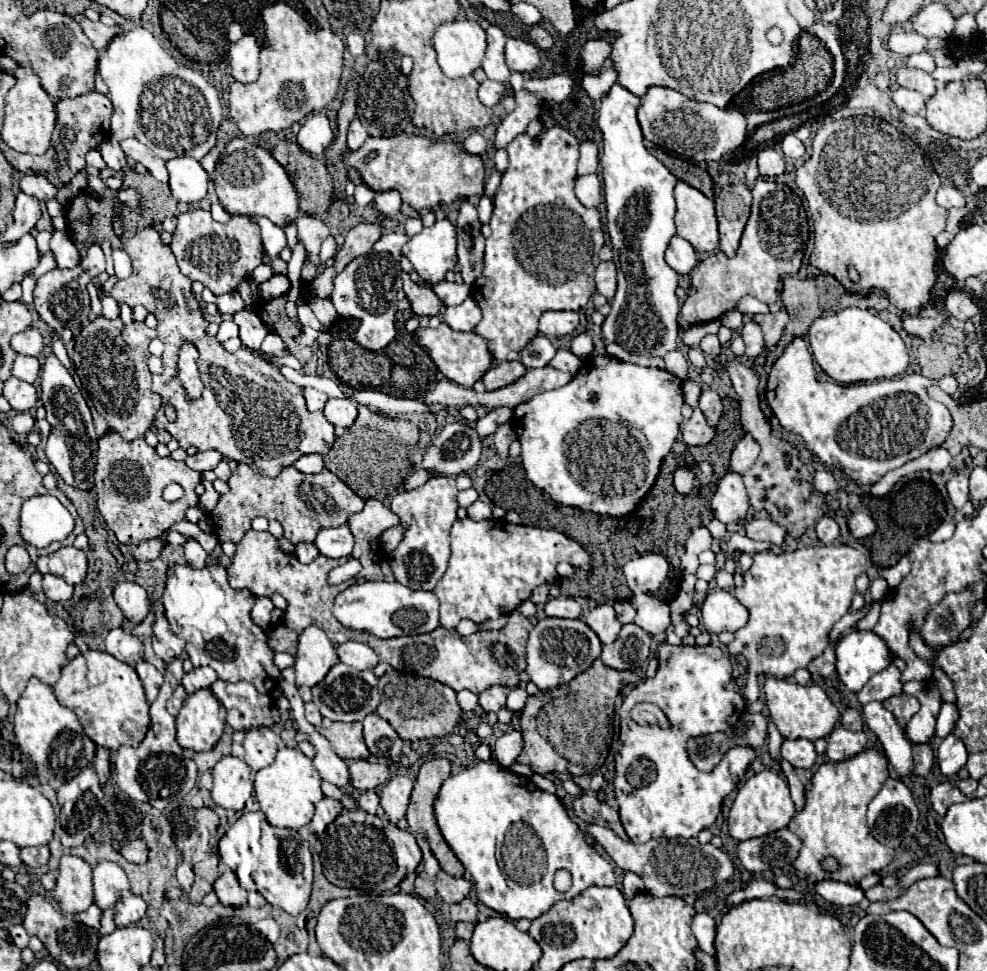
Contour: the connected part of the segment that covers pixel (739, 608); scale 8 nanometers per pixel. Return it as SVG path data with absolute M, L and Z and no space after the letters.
M729 590L709 592L701 606L701 612L703 624L711 634L719 634L723 630L735 632L743 628L749 620L747 608Z

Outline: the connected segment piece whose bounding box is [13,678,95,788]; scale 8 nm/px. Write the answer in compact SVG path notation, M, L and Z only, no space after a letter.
M31 678L25 692L17 700L13 730L17 746L35 760L39 780L53 788L59 788L63 782L71 780L95 756L95 744L87 738L87 734L83 734L83 726L79 718L75 718L75 712L61 706L53 694L53 688L39 682L39 678Z

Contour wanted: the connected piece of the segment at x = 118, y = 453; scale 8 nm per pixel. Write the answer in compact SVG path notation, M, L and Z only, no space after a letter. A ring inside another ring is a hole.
M109 430L99 440L95 464L97 508L107 526L115 532L117 540L123 544L137 544L143 540L159 538L173 524L183 522L185 510L189 506L199 506L199 496L195 494L195 486L199 484L199 480L201 474L191 470L185 462L157 456L155 448L149 446L145 438L127 442L119 438L119 434ZM169 484L179 484L181 488L185 488L185 496L175 502L163 500L163 490Z

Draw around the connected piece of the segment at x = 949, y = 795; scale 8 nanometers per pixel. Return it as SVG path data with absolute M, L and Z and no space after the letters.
M943 782L943 784L939 784L939 786L935 786L931 790L931 806L941 816L947 812L947 808L951 804L963 802L963 800L965 800L965 796L957 788L953 788L951 782Z

